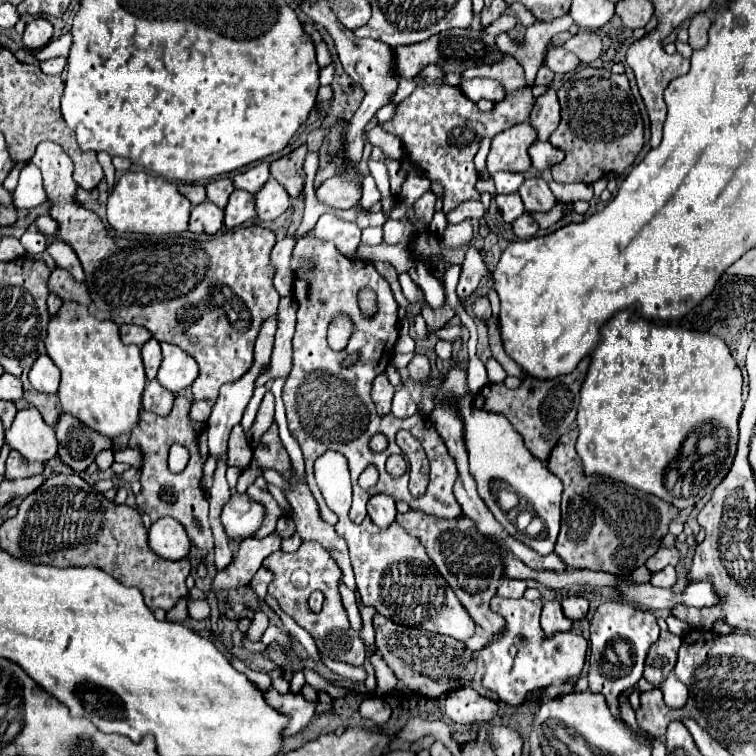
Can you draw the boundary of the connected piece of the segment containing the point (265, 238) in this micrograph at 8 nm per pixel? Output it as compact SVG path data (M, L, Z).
M44 141L36 147L32 163L42 171L44 189L52 203L50 215L58 223L56 237L68 243L78 255L86 273L86 283L94 305L106 313L114 323L146 327L156 341L168 341L178 345L200 365L200 375L192 383L194 399L216 399L218 389L224 383L238 381L250 367L254 357L254 343L258 331L270 315L276 313L280 295L272 285L274 267L270 263L270 251L276 245L276 237L270 229L252 225L228 231L208 241L194 241L184 237L148 237L146 241L112 237L94 211L82 209L74 201L76 183L72 179L72 159L58 143Z

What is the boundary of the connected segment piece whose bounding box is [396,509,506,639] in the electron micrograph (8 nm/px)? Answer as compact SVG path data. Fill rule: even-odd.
M410 509L408 513L398 513L396 521L408 529L408 533L412 537L418 537L418 541L426 547L426 553L430 555L430 559L434 561L434 565L438 567L438 571L442 573L442 577L450 583L450 587L454 589L456 597L462 601L462 605L466 607L466 611L470 613L470 617L492 637L496 639L500 635L500 631L504 631L504 617L500 617L498 613L494 613L490 609L490 599L496 595L498 587L500 587L500 579L504 575L504 559L502 555L506 553L504 547L500 547L496 541L492 541L490 537L480 535L480 531L476 529L474 521L468 517L456 517L456 519L440 519L440 517L432 517L426 515L422 511Z

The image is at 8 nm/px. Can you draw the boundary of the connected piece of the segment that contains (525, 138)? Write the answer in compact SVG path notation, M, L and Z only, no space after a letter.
M518 123L492 139L492 147L486 159L486 169L490 175L496 171L524 173L530 167L528 147L536 141L536 131L530 123Z

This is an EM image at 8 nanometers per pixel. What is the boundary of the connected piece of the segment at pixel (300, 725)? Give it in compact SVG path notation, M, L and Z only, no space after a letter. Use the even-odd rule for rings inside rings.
M266 689L264 691L264 697L268 701L270 707L278 709L280 713L288 715L290 721L288 725L284 727L284 733L282 737L290 737L290 735L296 735L298 731L302 731L308 721L314 717L314 709L316 709L316 703L310 703L306 701L302 695L292 695L292 693L286 693L286 695L280 695L276 689Z

